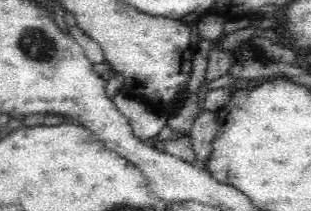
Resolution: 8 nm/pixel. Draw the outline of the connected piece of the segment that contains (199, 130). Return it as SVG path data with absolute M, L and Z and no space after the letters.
M205 109L194 118L188 135L191 138L196 155L196 164L204 167L204 161L209 160L211 142L218 128L217 112Z

